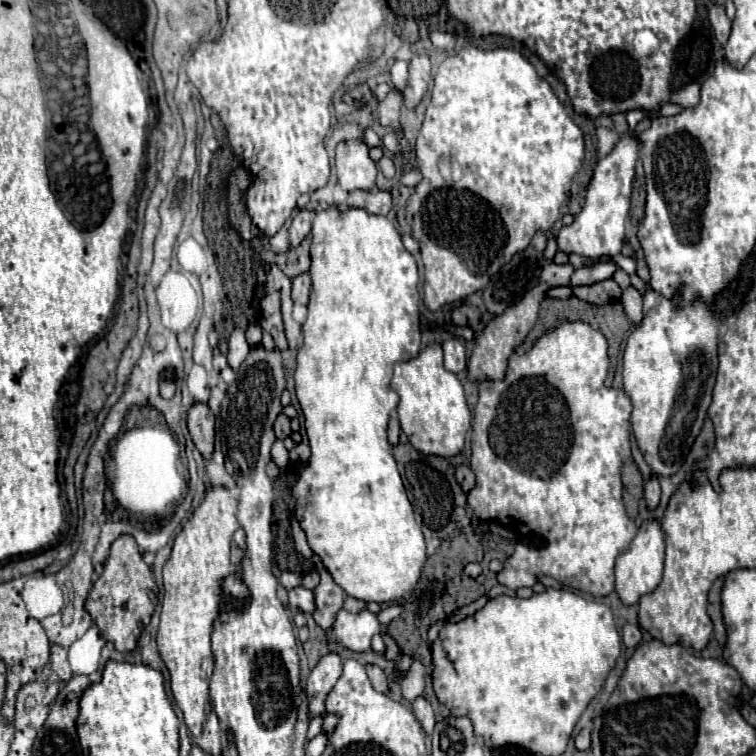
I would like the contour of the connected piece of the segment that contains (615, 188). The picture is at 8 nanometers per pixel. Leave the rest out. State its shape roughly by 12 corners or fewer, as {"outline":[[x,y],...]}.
{"outline":[[627,132],[599,160],[583,210],[557,234],[565,254],[621,254],[639,142]]}

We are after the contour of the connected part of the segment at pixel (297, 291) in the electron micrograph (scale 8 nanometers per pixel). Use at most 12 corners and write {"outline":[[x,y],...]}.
{"outline":[[303,272],[293,278],[293,302],[307,304],[311,276]]}

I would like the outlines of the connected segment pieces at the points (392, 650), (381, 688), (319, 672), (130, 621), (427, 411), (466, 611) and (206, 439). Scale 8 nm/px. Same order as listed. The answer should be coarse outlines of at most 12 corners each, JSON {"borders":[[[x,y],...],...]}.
{"borders":[[[387,633],[384,657],[396,660],[401,655],[399,646]],[[367,666],[373,688],[389,694],[389,680],[377,666]],[[327,654],[309,674],[309,718],[325,714],[325,698],[343,670]],[[135,538],[113,542],[85,608],[135,650],[159,590]],[[441,344],[397,362],[401,430],[419,452],[461,452],[471,412]],[[487,596],[471,602],[465,608],[459,608],[449,618],[459,622],[471,614],[475,614],[489,598]],[[207,404],[189,408],[187,424],[197,450],[209,460],[215,414]]]}

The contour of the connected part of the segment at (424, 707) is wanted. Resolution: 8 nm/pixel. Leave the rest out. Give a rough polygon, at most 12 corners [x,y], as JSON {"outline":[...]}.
{"outline":[[423,696],[411,702],[423,730],[431,734],[435,726],[431,704]]}

